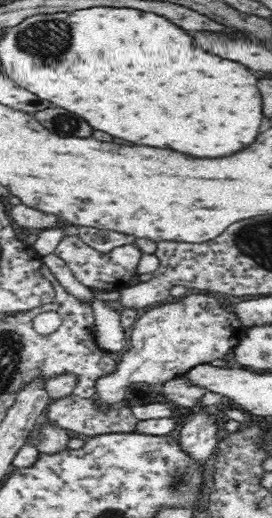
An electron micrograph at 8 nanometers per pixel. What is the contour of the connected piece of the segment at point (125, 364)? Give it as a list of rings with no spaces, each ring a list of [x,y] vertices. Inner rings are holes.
[[[189,294],[175,302],[148,309],[133,324],[131,348],[121,356],[119,366],[95,381],[97,409],[121,404],[125,389],[133,382],[148,382],[158,387],[199,364],[225,360],[245,338],[241,319],[217,299],[205,294]]]

